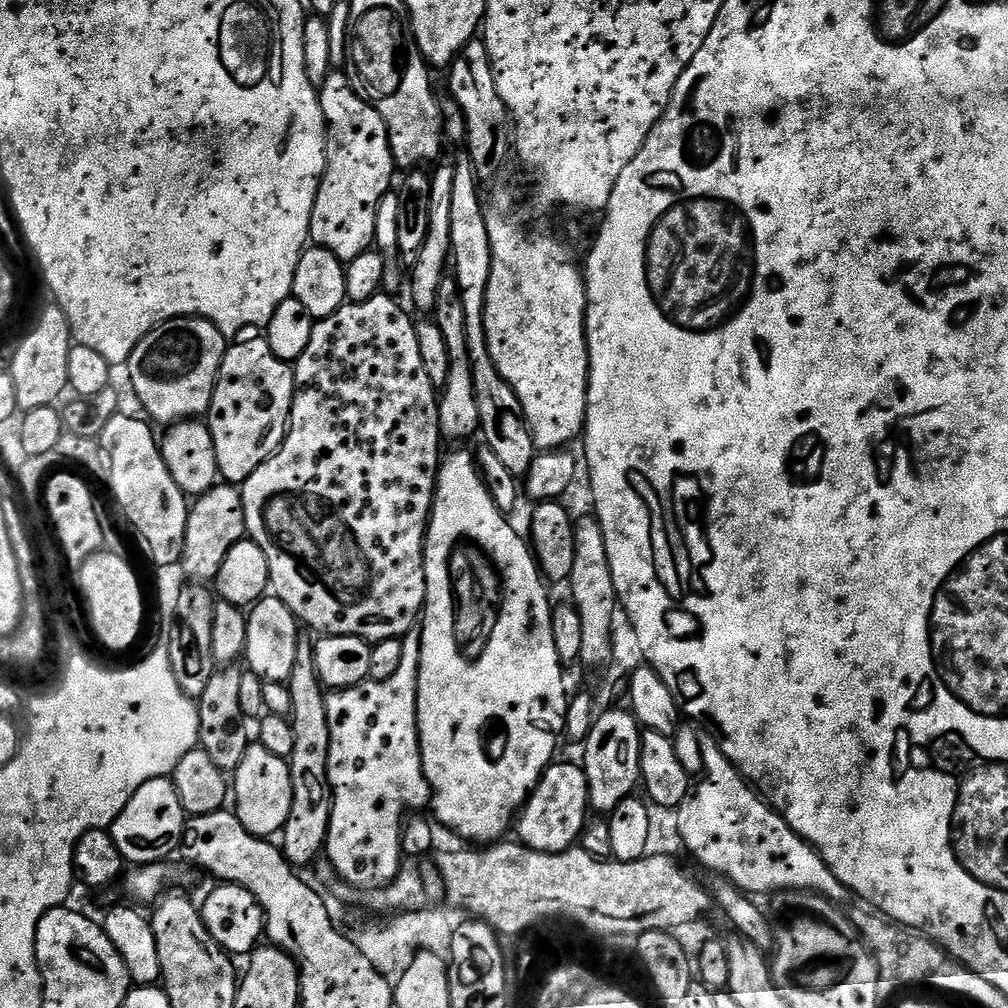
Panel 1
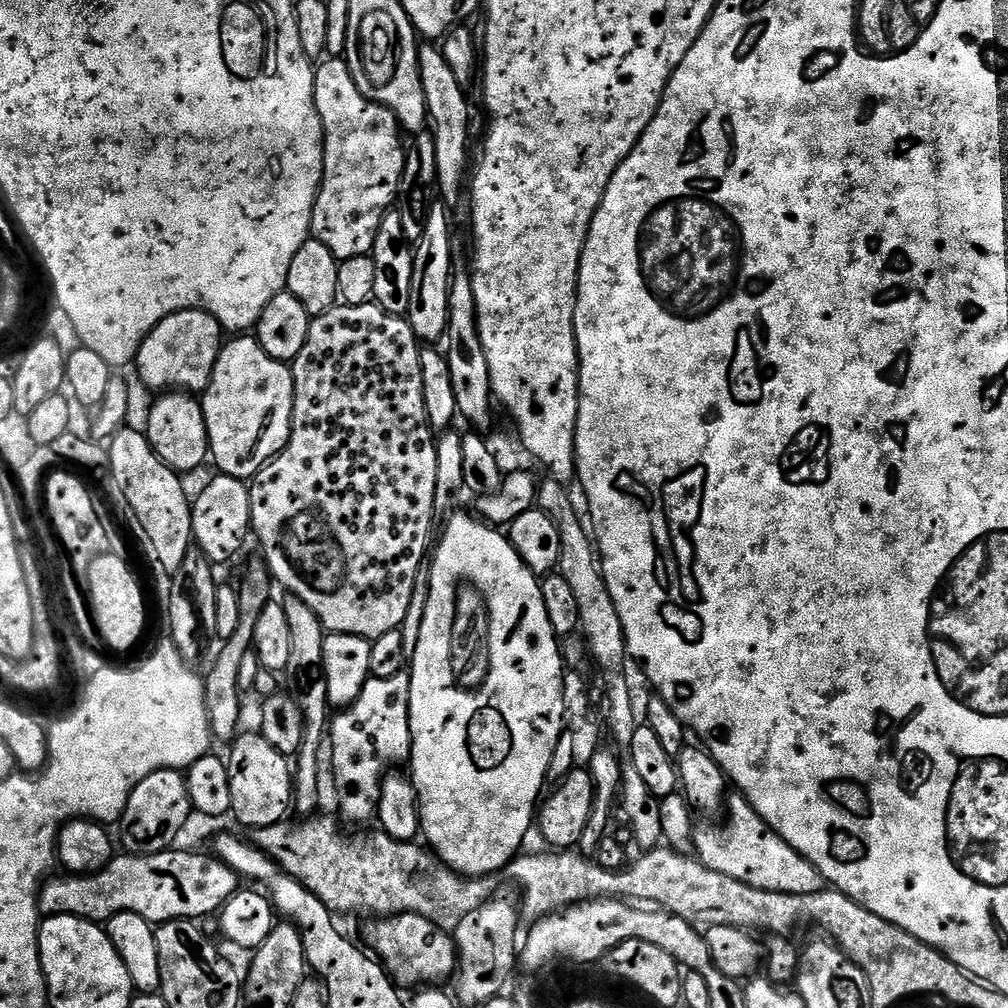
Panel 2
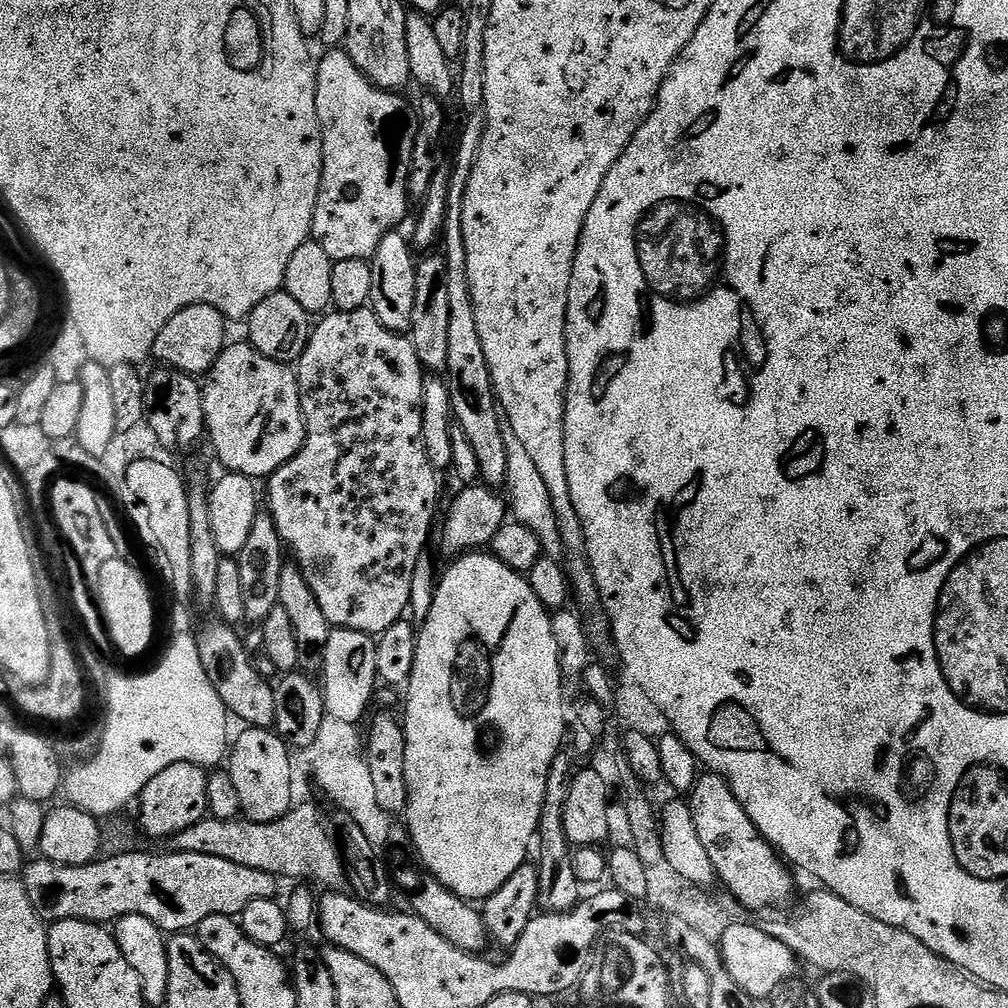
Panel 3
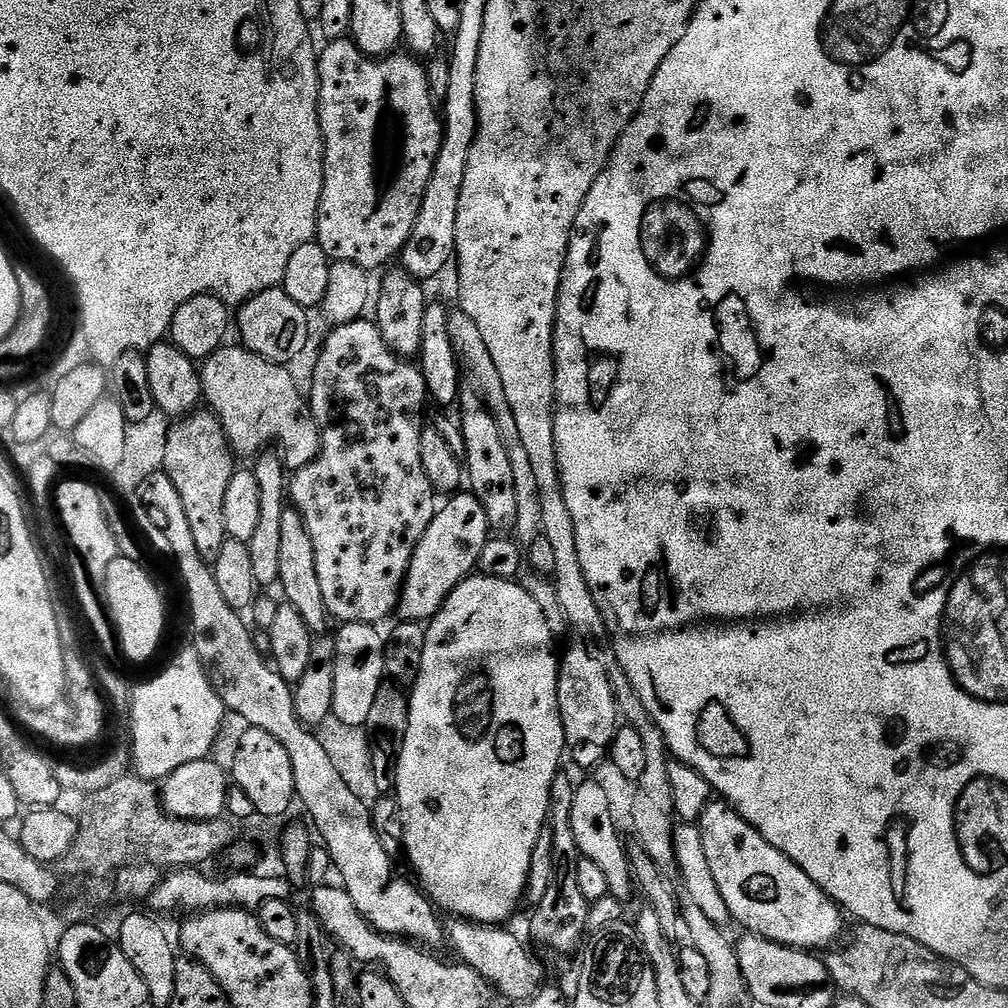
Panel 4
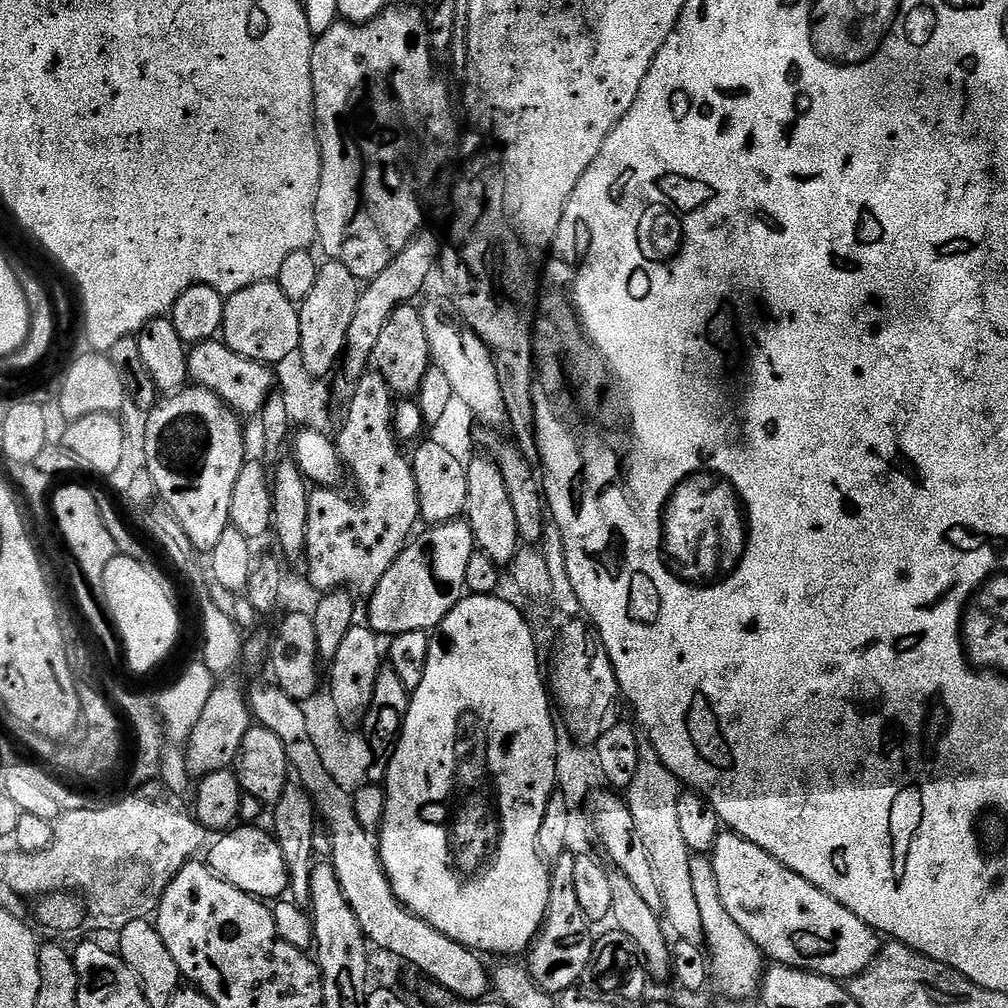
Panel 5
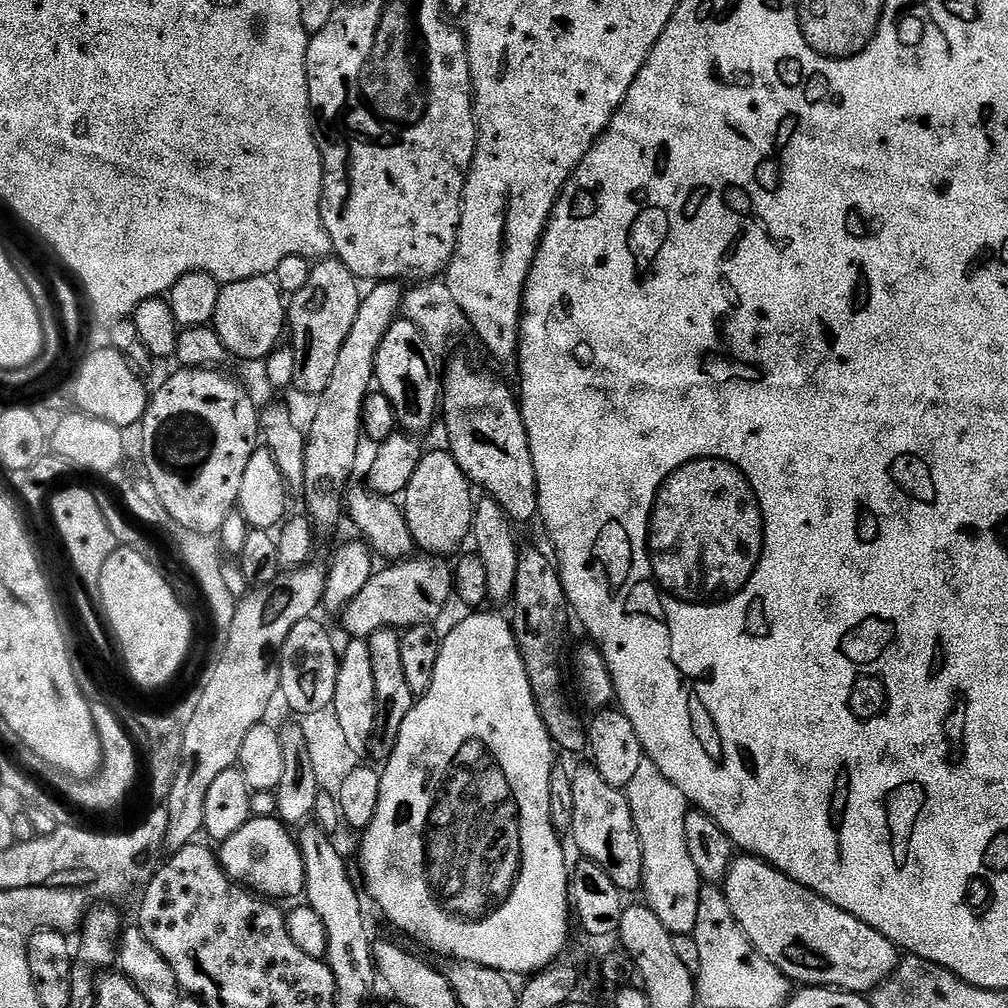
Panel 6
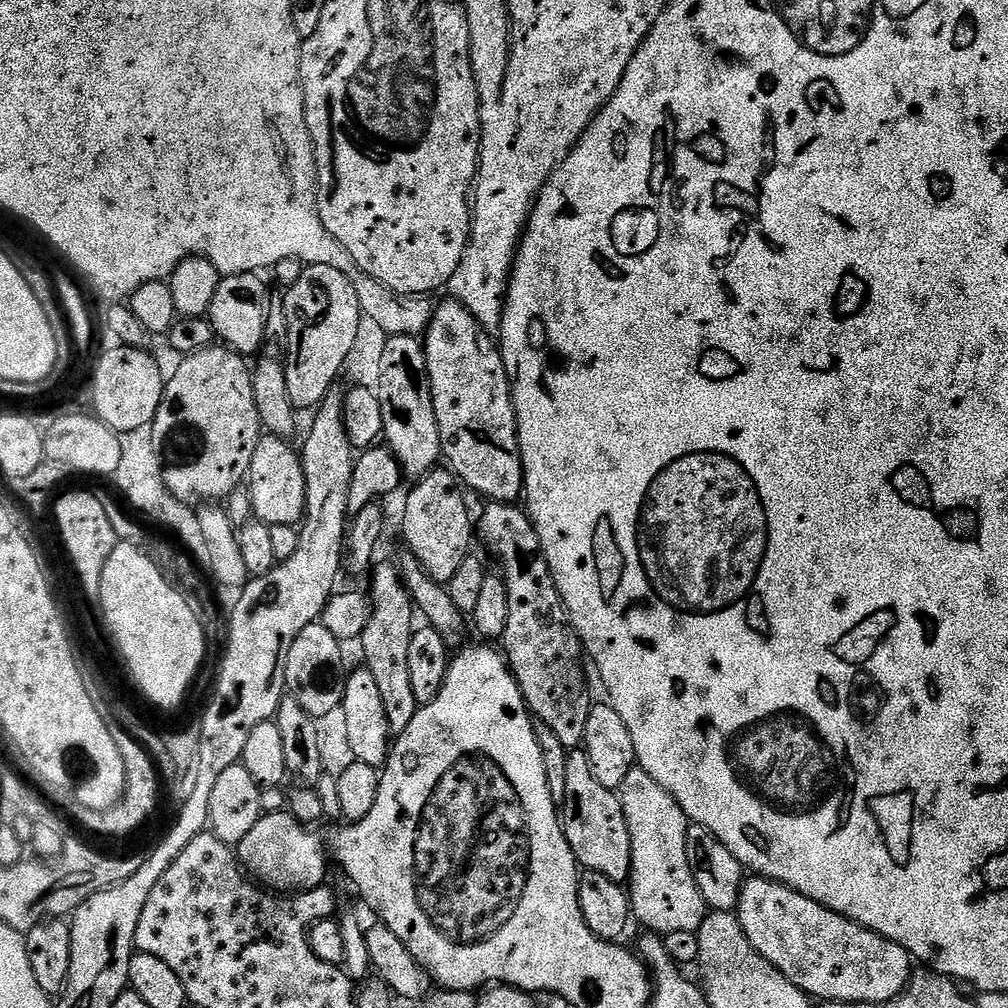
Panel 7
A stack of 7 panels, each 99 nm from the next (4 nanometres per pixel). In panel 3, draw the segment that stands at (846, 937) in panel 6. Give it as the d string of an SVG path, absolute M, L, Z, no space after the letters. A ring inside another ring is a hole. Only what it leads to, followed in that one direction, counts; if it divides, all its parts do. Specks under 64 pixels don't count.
M705 771L692 788L690 805L694 825L698 829L698 839L710 853L717 881L724 883L729 894L752 912L783 909L784 903L792 896L793 873L776 849L760 835L754 822L750 822L750 814L742 810L728 783L717 772Z

